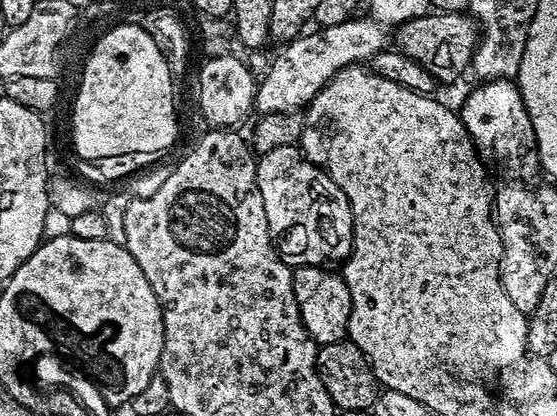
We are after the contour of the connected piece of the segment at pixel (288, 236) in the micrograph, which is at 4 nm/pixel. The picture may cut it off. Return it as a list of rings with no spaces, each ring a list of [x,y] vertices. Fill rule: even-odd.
[[[279,147],[274,152],[276,155],[271,155],[269,151],[263,152],[256,167],[266,219],[272,219],[268,227],[274,247],[280,253],[286,253],[286,262],[292,269],[328,265],[330,261],[345,262],[353,249],[353,213],[346,193],[319,166],[308,159],[300,163],[295,156],[291,156],[290,147]]]

